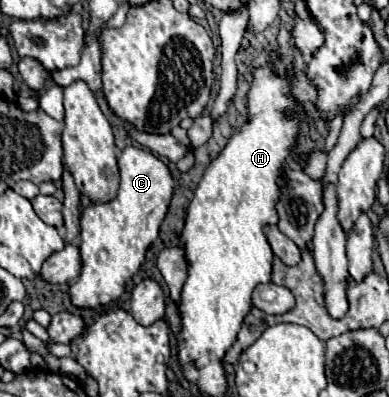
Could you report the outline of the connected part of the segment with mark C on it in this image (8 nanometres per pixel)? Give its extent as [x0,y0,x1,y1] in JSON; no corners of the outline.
[71,146,173,308]

